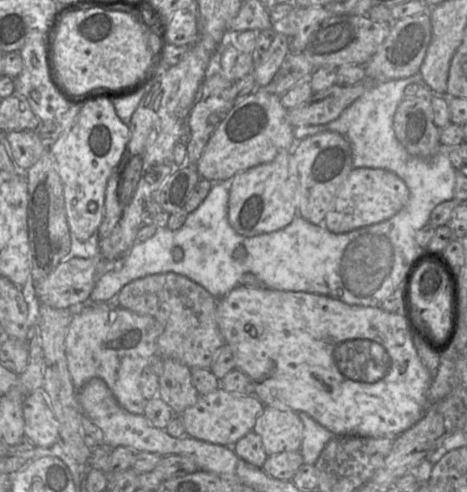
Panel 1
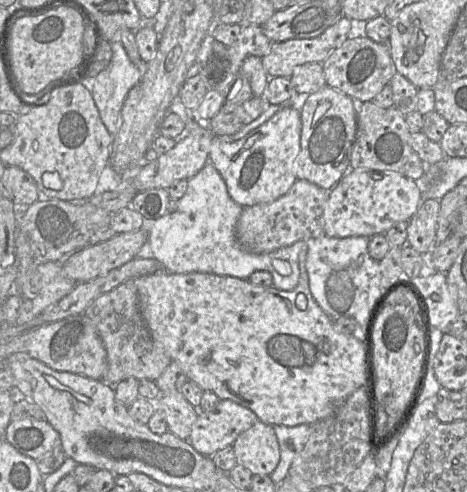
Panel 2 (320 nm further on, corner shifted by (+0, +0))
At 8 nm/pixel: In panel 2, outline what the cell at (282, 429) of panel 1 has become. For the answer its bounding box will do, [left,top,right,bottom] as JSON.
[232,420,280,475]

